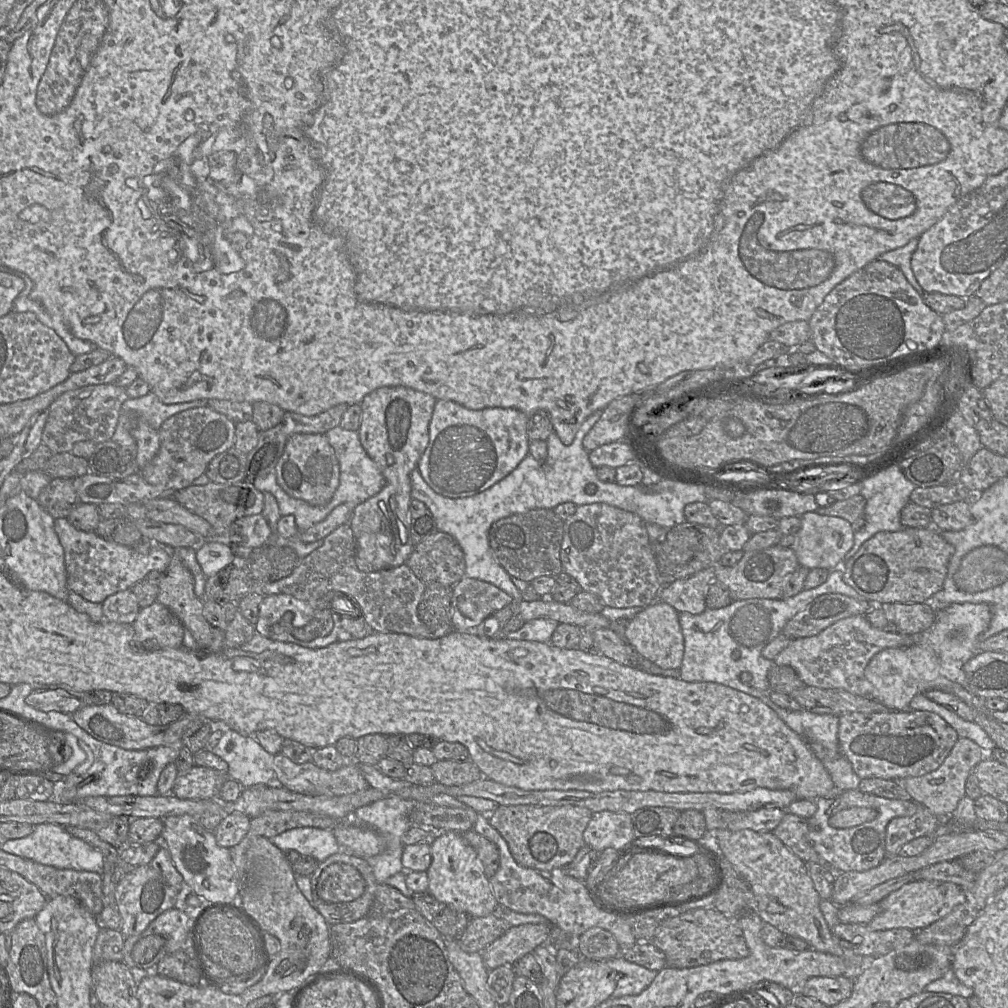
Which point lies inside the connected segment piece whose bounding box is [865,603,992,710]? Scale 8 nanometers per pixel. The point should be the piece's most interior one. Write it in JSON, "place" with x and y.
{"place":[897,675]}

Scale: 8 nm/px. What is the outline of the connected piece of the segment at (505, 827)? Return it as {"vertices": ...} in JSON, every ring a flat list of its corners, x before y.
{"vertices":[[499,805,489,815,489,822,505,839,517,864,530,869,551,871,567,866,586,845,583,833,592,815,593,812,588,808,572,805]]}

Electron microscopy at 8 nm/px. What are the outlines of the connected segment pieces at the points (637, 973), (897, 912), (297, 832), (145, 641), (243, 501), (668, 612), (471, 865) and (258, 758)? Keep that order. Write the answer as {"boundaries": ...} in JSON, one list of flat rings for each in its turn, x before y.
{"boundaries":[[[622,956,608,960,608,966,619,974,615,990,610,998,638,995,657,976,656,971,631,963]],[[912,880,880,901,880,912,867,924,871,930,923,929,947,916,965,899,965,890,954,883]],[[298,827,287,830,269,839,282,852,294,850,302,856,311,856,319,863,333,854,354,855,354,852,340,845,333,830,314,827]],[[160,602,141,608,132,626,132,647,140,652,183,646,183,625]],[[210,481,205,485,190,485,175,492,173,499,192,513,210,523,217,531,217,536,223,535,224,531,227,531,235,520,245,516,262,514,264,509,263,493,248,481,224,484]],[[654,601,627,622,623,638,637,653,663,669,679,669,682,665,684,639,679,613,663,601]],[[438,832,431,844,432,861,427,870,428,892,438,901,453,906,472,918,485,917,494,912,496,901,490,879,485,875,475,850,466,844,460,833]],[[226,729,211,751,228,765,229,778,244,788,254,785,281,787,273,769,273,758,254,736]]]}

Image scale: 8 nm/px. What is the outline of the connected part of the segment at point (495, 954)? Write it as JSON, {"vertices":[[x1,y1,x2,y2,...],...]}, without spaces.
{"vertices":[[523,924,512,926,482,952,488,970,499,966,512,966,518,959,549,941,552,924]]}

